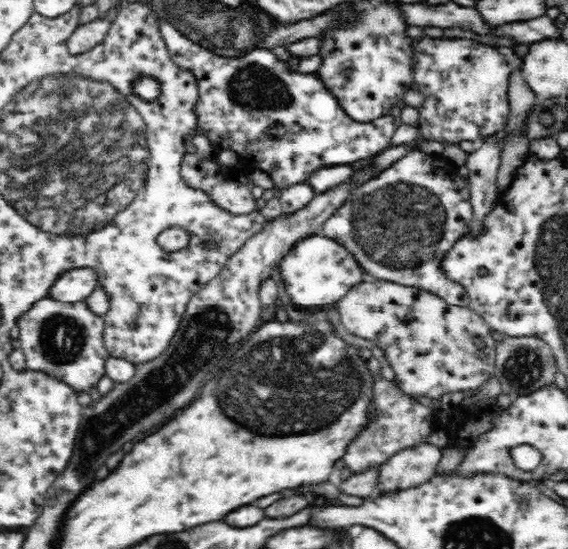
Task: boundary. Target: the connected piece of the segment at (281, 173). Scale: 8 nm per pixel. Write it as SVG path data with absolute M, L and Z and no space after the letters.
M158 18L158 25L160 26L160 33L166 42L170 57L172 61L176 62L179 66L186 70L190 70L198 80L198 125L196 125L196 132L205 135L216 153L221 149L232 150L237 153L238 156L245 156L250 159L252 167L260 169L261 171L270 171L270 179L274 182L274 186L279 190L284 190L286 187L291 187L295 184L306 182L310 178L310 174L315 173L321 168L332 168L338 165L351 165L353 162L360 161L361 159L368 159L368 157L377 156L384 152L385 149L391 147L390 139L394 135L394 131L402 125L401 118L392 116L391 114L384 115L370 123L360 123L347 116L341 107L339 107L338 100L335 97L330 97L330 93L326 93L326 88L323 85L318 85L318 81L314 81L314 77L310 77L310 74L315 73L298 73L292 71L287 66L287 63L282 60L278 60L274 53L270 53L268 49L256 49L252 53L248 53L246 57L222 57L220 55L214 55L210 50L202 47L200 44L188 39L182 34L176 27L174 27L168 20L164 18Z

